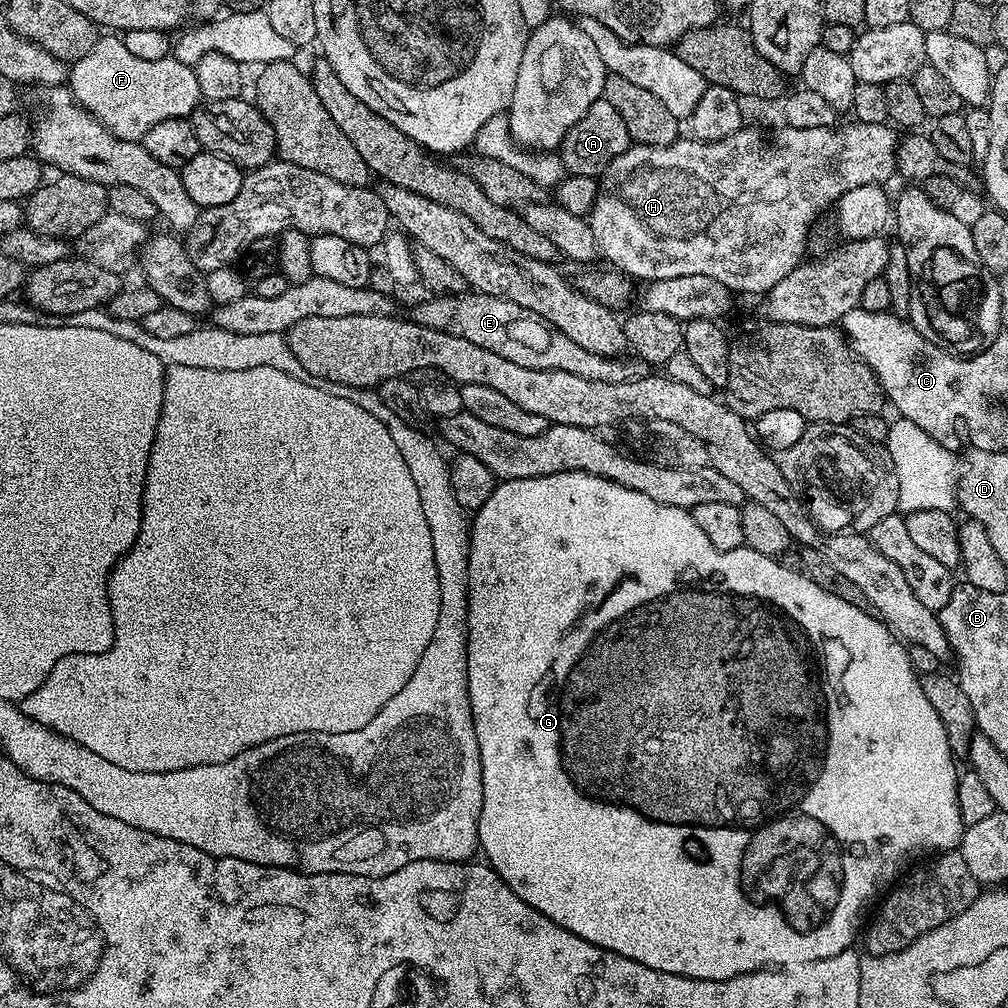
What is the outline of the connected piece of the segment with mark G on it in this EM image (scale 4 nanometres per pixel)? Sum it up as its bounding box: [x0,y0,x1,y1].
[466,472,966,980]

